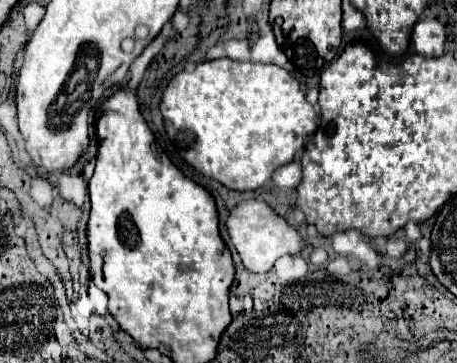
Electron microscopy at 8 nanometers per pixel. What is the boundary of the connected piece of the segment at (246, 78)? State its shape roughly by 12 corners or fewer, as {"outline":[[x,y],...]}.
{"outline":[[283,67],[179,71],[161,115],[179,155],[235,191],[317,129]]}

